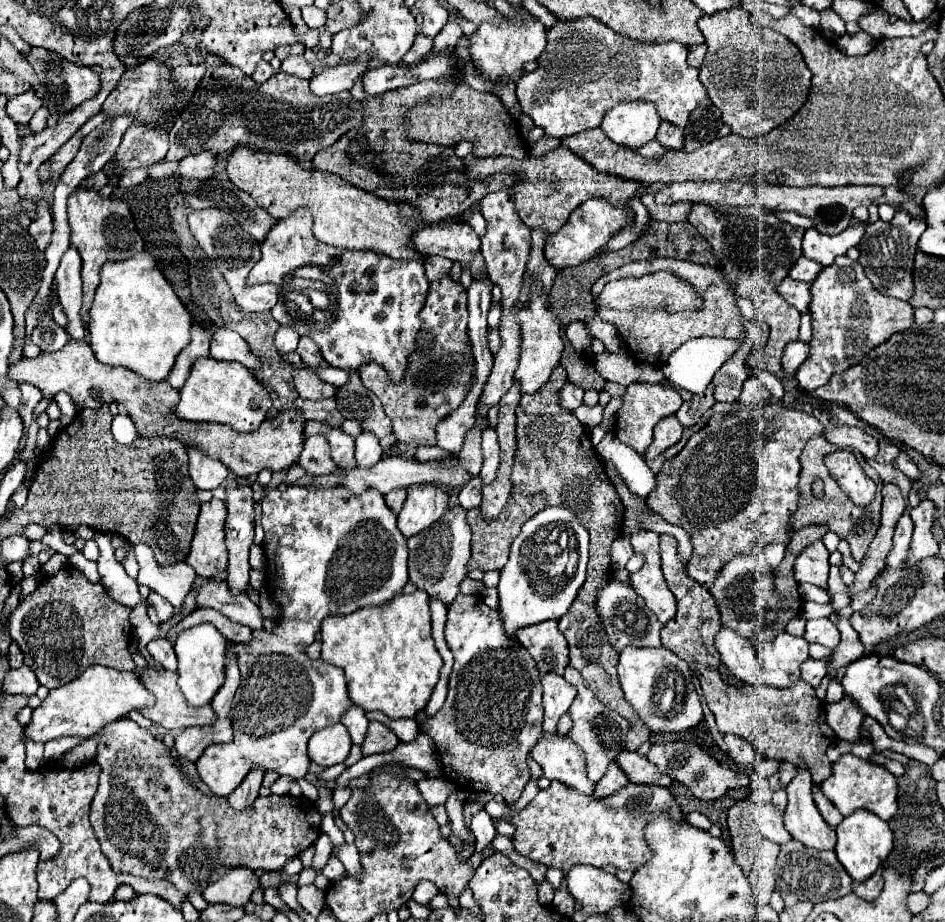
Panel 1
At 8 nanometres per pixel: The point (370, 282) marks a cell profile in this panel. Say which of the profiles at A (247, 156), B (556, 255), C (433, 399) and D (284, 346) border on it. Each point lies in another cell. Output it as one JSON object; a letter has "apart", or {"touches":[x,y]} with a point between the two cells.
{"A":{"touches":[345,247]},"B":"apart","C":{"touches":[387,371]},"D":{"touches":[292,327]}}

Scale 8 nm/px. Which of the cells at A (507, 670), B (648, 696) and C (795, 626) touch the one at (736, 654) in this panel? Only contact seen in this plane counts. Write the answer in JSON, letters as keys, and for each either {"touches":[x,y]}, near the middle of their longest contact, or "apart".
{"A":"apart","B":"apart","C":"apart"}

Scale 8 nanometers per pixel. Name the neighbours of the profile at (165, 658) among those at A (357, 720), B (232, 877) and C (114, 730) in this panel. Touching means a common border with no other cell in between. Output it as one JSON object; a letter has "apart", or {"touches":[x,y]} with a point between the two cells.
{"A":"apart","B":"apart","C":"apart"}

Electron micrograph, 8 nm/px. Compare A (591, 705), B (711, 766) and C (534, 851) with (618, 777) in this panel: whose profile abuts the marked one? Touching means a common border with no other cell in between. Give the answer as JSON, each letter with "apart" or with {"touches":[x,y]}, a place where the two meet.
{"A":{"touches":[605,772]},"B":"apart","C":{"touches":[610,795]}}

